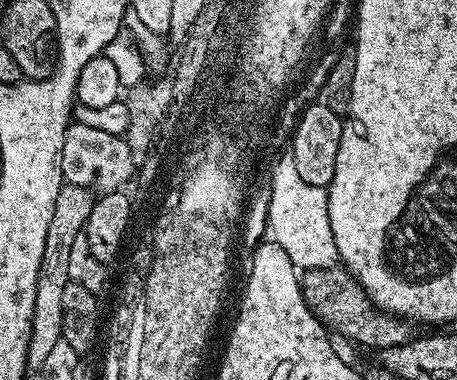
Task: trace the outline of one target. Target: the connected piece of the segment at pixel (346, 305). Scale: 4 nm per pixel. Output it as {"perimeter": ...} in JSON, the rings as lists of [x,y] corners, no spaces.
{"perimeter":[[[346,268],[304,270],[301,274],[305,304],[332,335],[340,334],[351,342],[373,346],[376,351],[400,346],[413,337],[412,323],[398,314],[386,314],[369,300],[359,281]]]}

